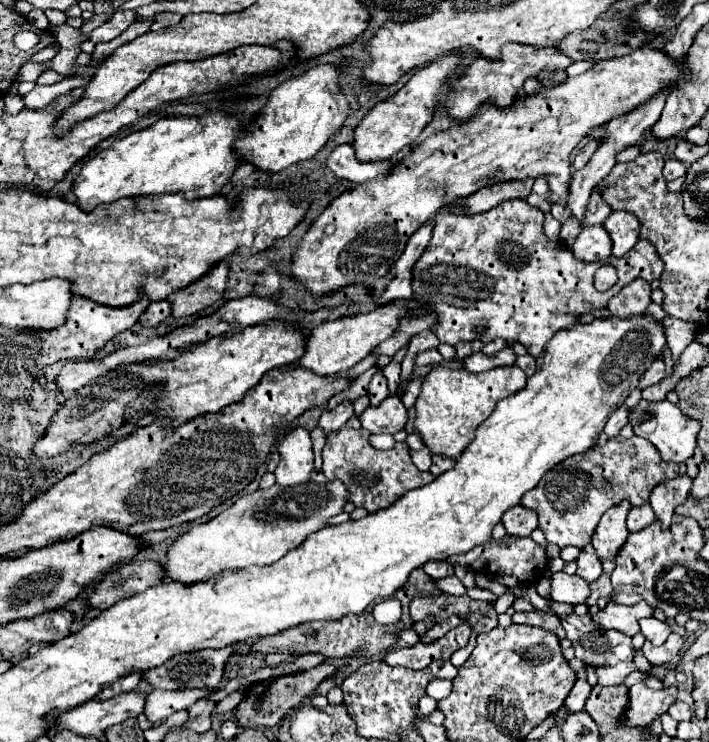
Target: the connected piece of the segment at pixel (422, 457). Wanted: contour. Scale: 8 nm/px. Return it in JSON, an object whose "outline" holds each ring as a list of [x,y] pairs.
{"outline":[[[428,449],[410,451],[410,455],[412,455],[414,465],[416,465],[420,471],[428,471],[428,469],[430,469],[430,451],[428,451]]]}

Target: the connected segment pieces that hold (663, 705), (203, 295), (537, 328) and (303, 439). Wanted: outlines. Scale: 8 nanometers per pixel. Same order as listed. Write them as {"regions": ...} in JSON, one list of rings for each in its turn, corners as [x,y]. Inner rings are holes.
{"regions":[[[[636,683],[630,687],[630,707],[628,707],[628,723],[630,725],[648,725],[660,715],[668,711],[668,707],[678,699],[678,687],[662,687],[650,689],[644,683]]],[[[222,261],[220,265],[214,265],[208,275],[194,281],[190,287],[176,291],[174,301],[172,301],[172,315],[174,317],[194,315],[202,311],[204,307],[210,307],[212,303],[220,301],[224,295],[228,271],[230,267]]],[[[510,199],[492,207],[488,213],[476,213],[470,217],[438,211],[434,215],[434,221],[436,225],[432,231],[430,245],[412,269],[412,297],[426,301],[428,313],[438,313],[438,323],[432,327],[432,331],[438,335],[440,343],[448,345],[474,339],[488,343],[496,337],[502,337],[506,341],[522,343],[524,347],[528,347],[528,353],[532,357],[538,357],[544,351],[546,343],[552,339],[552,335],[558,329],[574,325],[578,315],[606,307],[610,297],[616,295],[632,279],[642,277],[646,281],[654,281],[664,271],[664,263],[660,261],[656,247],[650,241],[640,239],[624,257],[612,257],[612,267],[618,271],[618,283],[606,293],[596,291],[594,273],[600,263],[584,263],[560,243],[546,241],[542,231],[544,211],[528,205],[524,199]],[[476,323],[486,323],[482,333],[478,333]]],[[[304,427],[294,429],[278,445],[278,451],[280,451],[280,463],[274,471],[276,483],[280,487],[308,483],[314,471],[314,451],[310,433]]]]}

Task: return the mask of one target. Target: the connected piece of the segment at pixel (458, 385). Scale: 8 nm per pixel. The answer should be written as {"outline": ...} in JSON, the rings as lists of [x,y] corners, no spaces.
{"outline":[[[438,365],[422,383],[422,391],[416,399],[414,427],[432,453],[458,459],[466,445],[474,441],[476,429],[492,415],[496,403],[524,389],[526,379],[526,373],[518,365],[496,367],[484,373],[472,373],[468,369],[448,369],[444,365]]]}

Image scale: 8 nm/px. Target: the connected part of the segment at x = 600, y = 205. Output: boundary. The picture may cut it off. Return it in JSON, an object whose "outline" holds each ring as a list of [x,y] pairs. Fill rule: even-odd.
{"outline":[[[596,187],[590,195],[590,203],[588,203],[588,211],[586,211],[586,221],[584,225],[598,225],[604,223],[604,217],[608,217],[612,213],[612,207],[604,201],[600,187]]]}

